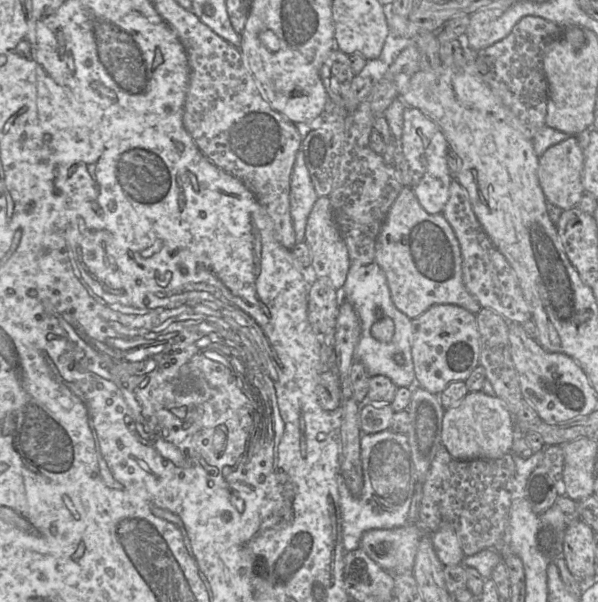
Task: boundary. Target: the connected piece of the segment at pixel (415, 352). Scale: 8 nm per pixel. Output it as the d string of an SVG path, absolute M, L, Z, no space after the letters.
M436 304L412 319L412 359L416 383L439 396L452 382L465 381L479 365L480 335L476 315L454 304Z

